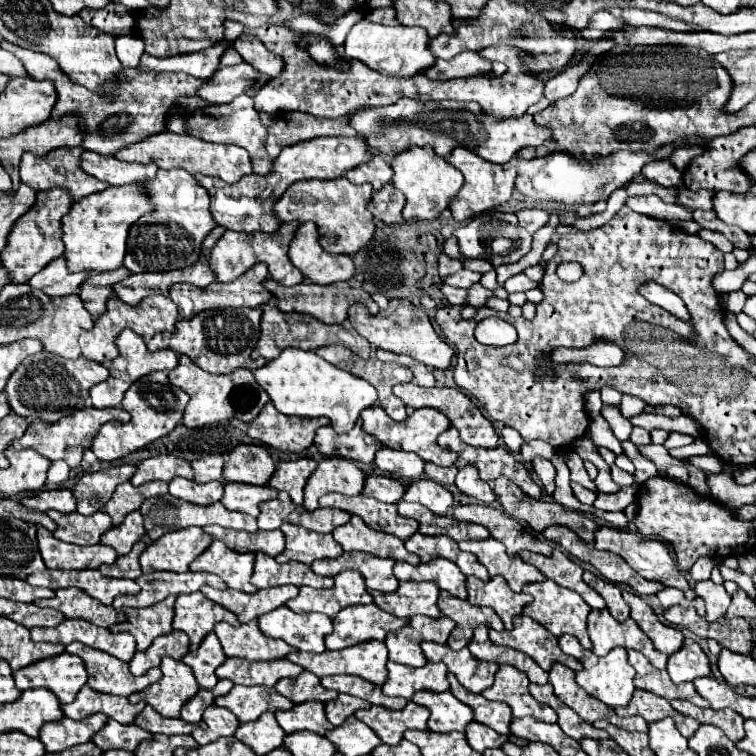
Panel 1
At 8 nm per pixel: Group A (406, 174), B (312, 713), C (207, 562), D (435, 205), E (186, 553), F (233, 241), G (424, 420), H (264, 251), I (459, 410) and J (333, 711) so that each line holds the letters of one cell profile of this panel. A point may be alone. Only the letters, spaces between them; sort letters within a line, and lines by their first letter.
A D
B
C
E
F H
G
I
J

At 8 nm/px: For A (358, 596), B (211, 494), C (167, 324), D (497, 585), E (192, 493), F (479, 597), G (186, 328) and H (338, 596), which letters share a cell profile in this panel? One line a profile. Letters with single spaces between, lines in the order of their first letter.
A H
B E
C
D F
G

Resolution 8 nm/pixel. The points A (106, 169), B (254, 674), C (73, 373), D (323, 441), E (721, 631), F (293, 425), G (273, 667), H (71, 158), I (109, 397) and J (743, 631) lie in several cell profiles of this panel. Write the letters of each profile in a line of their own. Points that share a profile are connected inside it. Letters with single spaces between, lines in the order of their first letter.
A
B G
C
D
E J
F
H
I

